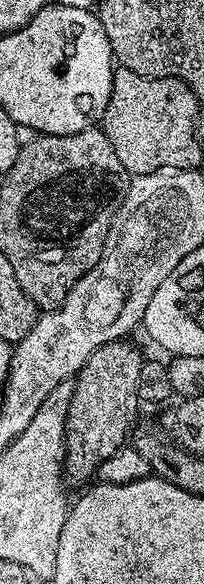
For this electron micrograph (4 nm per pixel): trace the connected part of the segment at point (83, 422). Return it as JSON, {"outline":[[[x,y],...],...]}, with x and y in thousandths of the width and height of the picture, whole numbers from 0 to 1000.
{"outline":[[[588,580],[539,584],[456,608],[436,608],[426,620],[397,628],[397,635],[358,652],[358,683],[338,690],[328,705],[328,723],[319,724],[319,745],[328,747],[328,781],[319,784],[319,810],[333,818],[368,824],[407,824],[422,817],[461,818],[480,800],[554,772],[598,769],[627,760],[667,726],[691,688],[676,680],[676,649],[691,644],[691,628],[706,622],[706,606],[681,606],[681,598],[662,591],[637,591],[637,582]]]}

